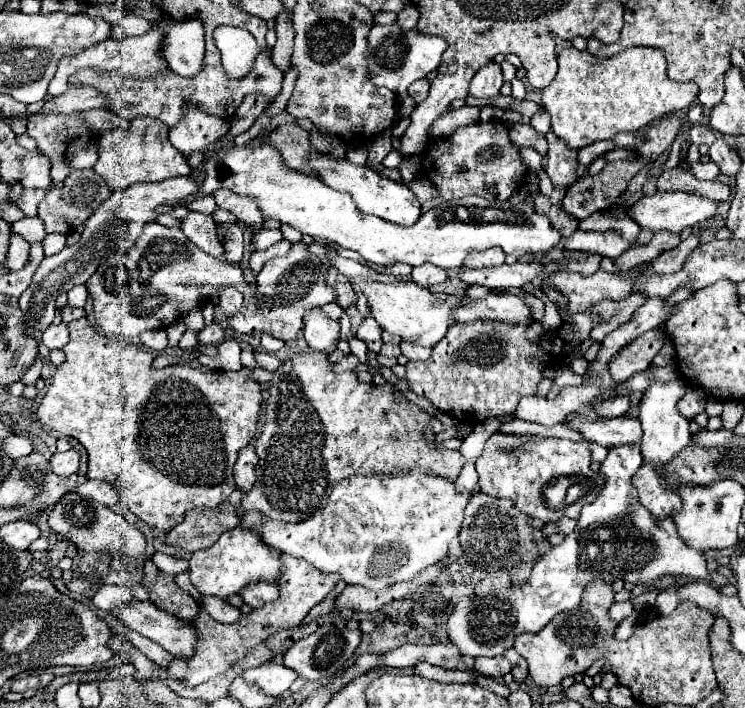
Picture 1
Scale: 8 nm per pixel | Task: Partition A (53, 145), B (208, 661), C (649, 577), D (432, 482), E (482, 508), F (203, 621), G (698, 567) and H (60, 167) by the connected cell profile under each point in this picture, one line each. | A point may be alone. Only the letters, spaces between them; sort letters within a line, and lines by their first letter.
A H
B F
C G
D
E

